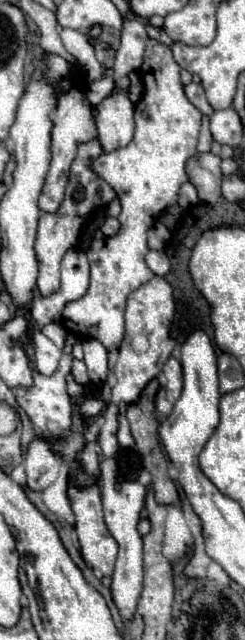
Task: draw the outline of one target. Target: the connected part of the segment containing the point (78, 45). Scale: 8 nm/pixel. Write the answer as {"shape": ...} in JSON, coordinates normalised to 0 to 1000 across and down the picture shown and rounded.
{"shape":[[[286,44],[253,47],[245,56],[253,56],[261,75],[318,94],[318,100],[351,113],[343,116],[351,125],[359,128],[400,125],[416,119],[416,100],[400,100],[400,94],[384,88],[384,75],[376,75],[359,56],[335,53],[335,50],[318,50],[318,47],[286,47]]]}

